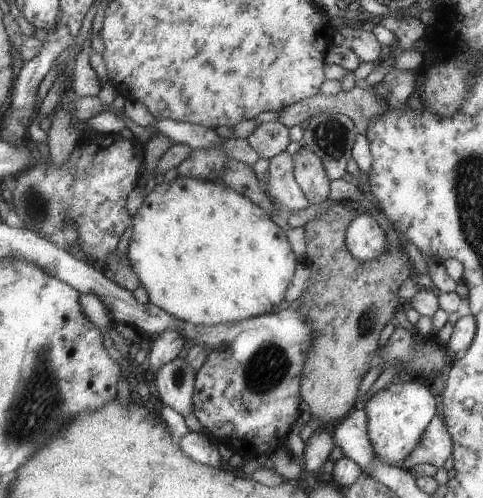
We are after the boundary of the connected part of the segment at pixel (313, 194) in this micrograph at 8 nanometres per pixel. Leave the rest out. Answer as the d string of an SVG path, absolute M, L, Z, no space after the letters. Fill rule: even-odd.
M301 148L291 155L293 160L293 175L297 186L305 196L308 204L322 204L329 194L329 178L321 164L321 160L309 152L307 148Z

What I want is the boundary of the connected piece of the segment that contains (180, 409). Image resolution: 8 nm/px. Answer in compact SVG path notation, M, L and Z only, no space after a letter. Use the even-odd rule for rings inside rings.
M176 357L171 362L163 364L151 376L159 400L183 418L193 412L192 395L195 374L195 370L185 362L183 357Z

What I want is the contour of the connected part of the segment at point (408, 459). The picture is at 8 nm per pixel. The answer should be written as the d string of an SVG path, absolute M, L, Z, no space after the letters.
M433 416L429 425L425 428L417 446L405 456L405 460L399 464L401 469L409 471L416 464L426 463L441 467L452 452L452 441L439 416Z

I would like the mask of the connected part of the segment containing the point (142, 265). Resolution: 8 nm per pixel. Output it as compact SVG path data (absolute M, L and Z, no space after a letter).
M176 177L173 182L163 181L157 186L153 186L151 192L143 197L141 206L133 215L133 228L131 228L131 238L129 238L128 254L129 264L137 277L139 283L147 292L149 303L156 308L161 308L163 312L171 315L176 320L191 325L214 326L219 324L241 324L241 320L251 320L255 316L271 314L271 311L284 300L283 294L287 290L287 284L291 282L291 276L295 272L295 256L287 244L287 238L281 228L277 228L271 218L250 202L245 196L237 194L235 190L227 188L223 182L207 180L191 180L191 178Z

